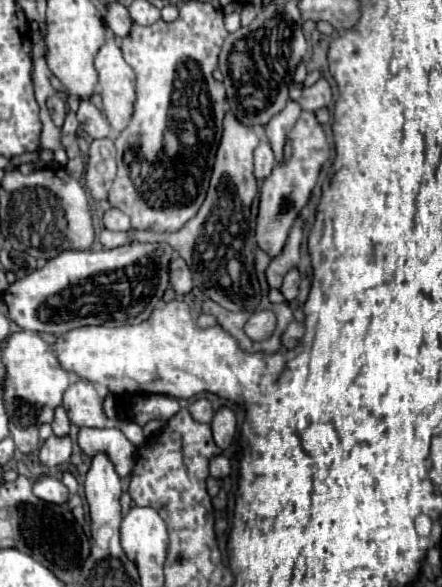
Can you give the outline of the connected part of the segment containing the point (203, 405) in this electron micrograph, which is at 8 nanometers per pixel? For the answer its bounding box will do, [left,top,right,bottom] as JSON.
[189,399,213,423]

